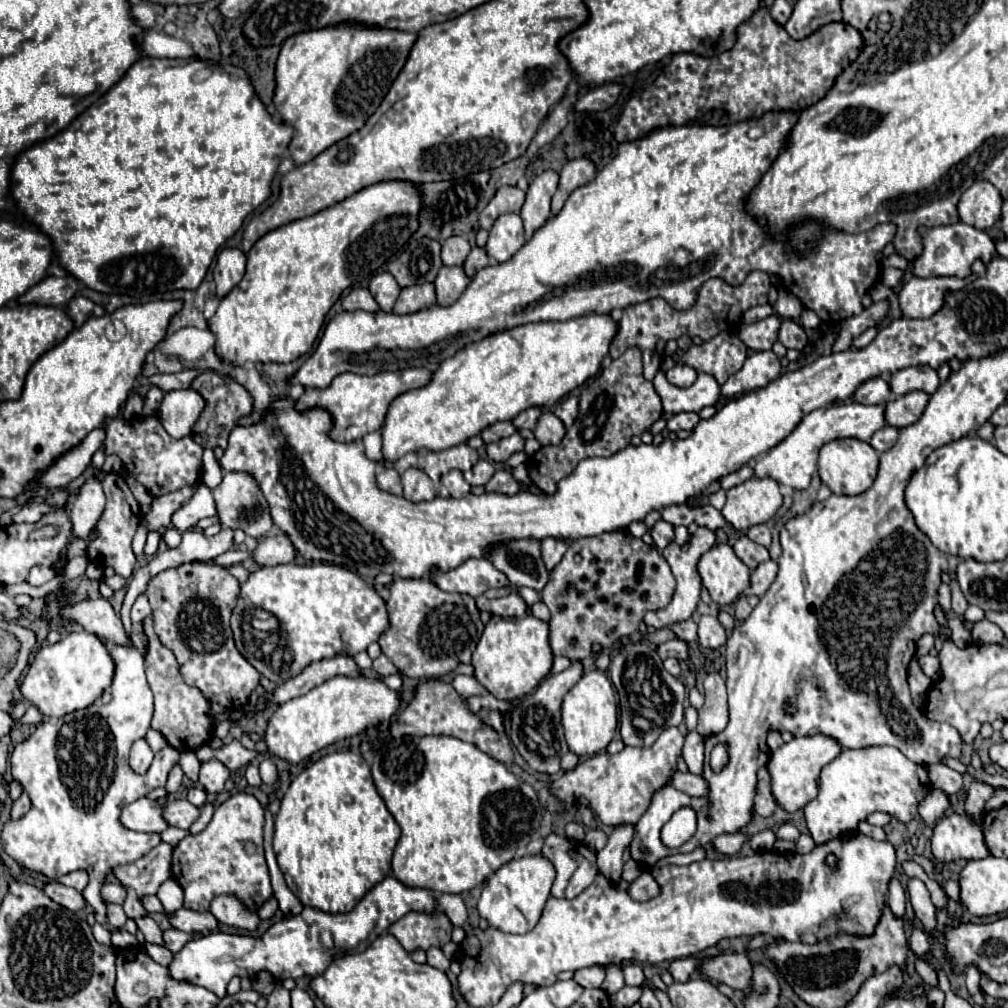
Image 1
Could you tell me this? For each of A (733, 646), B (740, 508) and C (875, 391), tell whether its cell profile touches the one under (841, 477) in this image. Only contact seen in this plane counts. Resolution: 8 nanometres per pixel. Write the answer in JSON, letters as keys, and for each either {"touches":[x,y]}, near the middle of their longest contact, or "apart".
{"A":{"touches":[843,494]},"B":"apart","C":"apart"}

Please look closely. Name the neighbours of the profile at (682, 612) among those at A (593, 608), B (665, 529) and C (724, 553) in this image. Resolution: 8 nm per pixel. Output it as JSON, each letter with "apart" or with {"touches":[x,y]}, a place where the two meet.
{"A":{"touches":[674,589]},"B":{"touches":[666,546]},"C":{"touches":[698,561]}}

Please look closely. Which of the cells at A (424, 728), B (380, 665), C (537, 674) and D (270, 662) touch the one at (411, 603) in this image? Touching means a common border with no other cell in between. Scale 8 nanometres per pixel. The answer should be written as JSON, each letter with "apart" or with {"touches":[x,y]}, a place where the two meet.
{"A":{"touches":[432,679]},"B":{"touches":[392,662]},"C":{"touches":[477,644]},"D":{"touches":[387,621]}}

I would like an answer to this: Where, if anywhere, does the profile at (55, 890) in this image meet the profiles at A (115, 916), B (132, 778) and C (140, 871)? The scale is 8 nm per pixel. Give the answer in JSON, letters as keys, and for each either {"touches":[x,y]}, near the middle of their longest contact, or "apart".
{"A":"apart","B":{"touches":[84,898]},"C":"apart"}

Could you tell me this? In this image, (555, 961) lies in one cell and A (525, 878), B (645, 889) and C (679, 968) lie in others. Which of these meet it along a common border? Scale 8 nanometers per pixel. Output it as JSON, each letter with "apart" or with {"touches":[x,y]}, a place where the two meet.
{"A":{"touches":[525,932]},"B":{"touches":[649,898]},"C":{"touches":[683,957]}}

